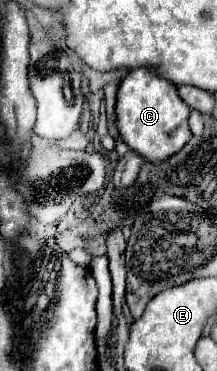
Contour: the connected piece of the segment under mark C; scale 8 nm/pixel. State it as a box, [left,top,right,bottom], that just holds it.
[116,67,192,161]

